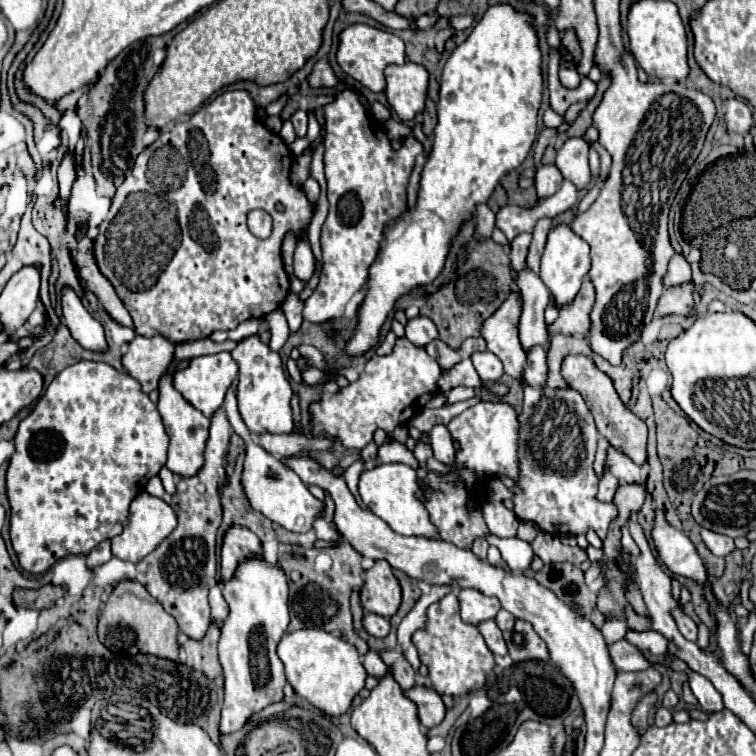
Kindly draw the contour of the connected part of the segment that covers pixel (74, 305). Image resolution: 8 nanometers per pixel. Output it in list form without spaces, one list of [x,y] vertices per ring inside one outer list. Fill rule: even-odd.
[[[65,288],[63,292],[63,320],[67,328],[71,330],[73,338],[91,352],[107,352],[107,340],[103,326],[87,312],[87,308],[81,304],[79,296]]]

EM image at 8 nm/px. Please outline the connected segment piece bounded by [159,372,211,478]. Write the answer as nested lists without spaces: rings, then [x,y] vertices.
[[[167,372],[159,384],[159,414],[163,418],[165,430],[169,434],[169,458],[167,458],[167,468],[183,478],[191,478],[195,476],[203,464],[203,452],[205,452],[205,442],[209,438],[209,426],[211,420],[205,418],[201,412],[195,412],[195,408],[191,408],[191,404],[187,404],[187,400],[183,400],[183,396],[179,396],[179,392],[175,392],[173,388],[173,378]]]

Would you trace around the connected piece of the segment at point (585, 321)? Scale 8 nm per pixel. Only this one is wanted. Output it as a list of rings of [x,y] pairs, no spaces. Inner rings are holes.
[[[589,278],[583,280],[583,288],[573,304],[559,310],[559,318],[553,326],[549,326],[549,332],[563,332],[563,334],[579,334],[587,336],[591,330],[591,310],[595,304],[595,288]]]

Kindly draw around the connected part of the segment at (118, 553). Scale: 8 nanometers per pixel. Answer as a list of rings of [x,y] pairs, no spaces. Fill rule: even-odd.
[[[141,492],[133,502],[131,502],[131,510],[129,510],[129,518],[127,524],[123,528],[123,532],[115,538],[111,538],[111,552],[115,558],[125,560],[125,562],[141,562],[147,554],[151,554],[177,526],[177,516],[171,510],[171,506],[167,502],[163,502],[161,498],[149,496],[147,492]]]

